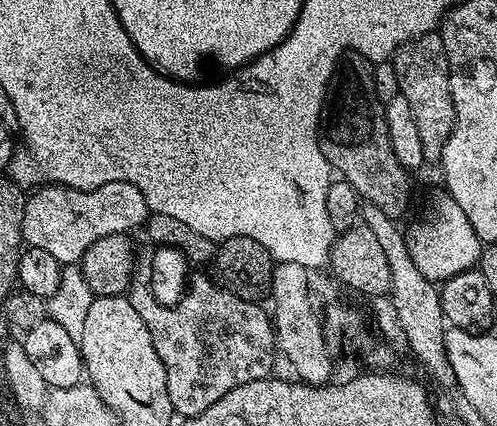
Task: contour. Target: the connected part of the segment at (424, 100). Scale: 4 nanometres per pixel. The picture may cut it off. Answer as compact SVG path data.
M431 31L422 37L414 37L406 41L396 50L391 60L394 73L398 73L400 95L406 97L414 116L414 122L422 140L422 153L425 160L439 160L444 142L456 123L456 114L450 93L450 73L448 72L448 58L446 49L442 45L442 37Z

